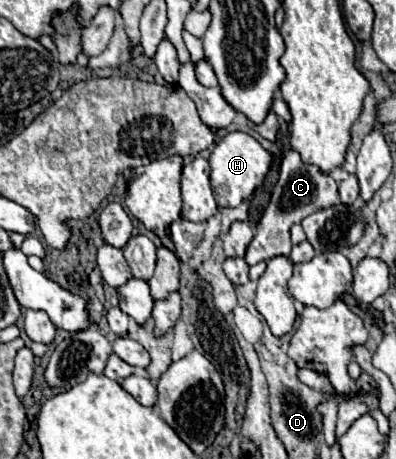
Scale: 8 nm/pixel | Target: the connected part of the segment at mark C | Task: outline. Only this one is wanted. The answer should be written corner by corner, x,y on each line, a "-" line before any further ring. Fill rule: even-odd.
288,149
282,159
280,179
272,191
270,203
268,203
262,219
258,221
254,239
250,241
250,245
246,249
246,263
256,265
256,263
268,261
276,255
290,255
290,247
292,247
290,227
294,225
294,221
302,221
310,213
332,207
336,203
336,191
338,191
336,183
330,175
322,173
314,165
304,165
300,155
294,149

